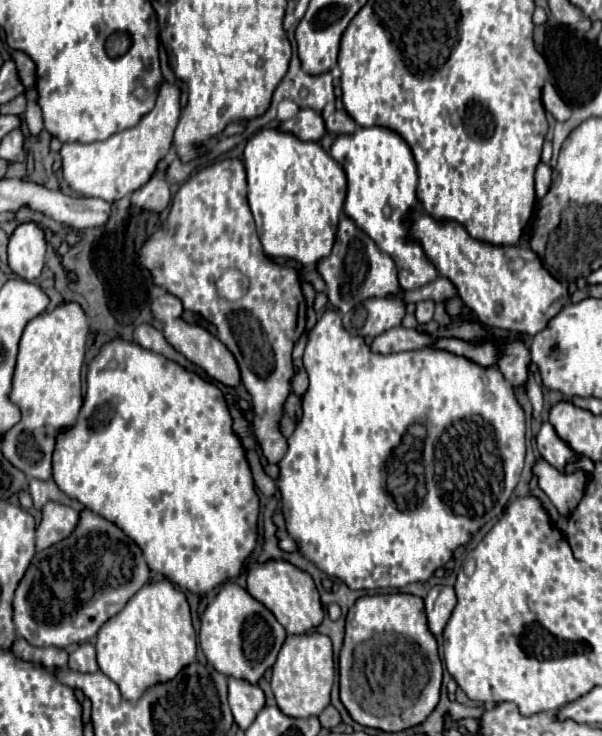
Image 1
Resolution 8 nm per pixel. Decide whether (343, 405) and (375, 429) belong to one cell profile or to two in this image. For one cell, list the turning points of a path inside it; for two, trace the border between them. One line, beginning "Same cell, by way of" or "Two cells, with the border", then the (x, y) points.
Same cell, by way of (363, 413)

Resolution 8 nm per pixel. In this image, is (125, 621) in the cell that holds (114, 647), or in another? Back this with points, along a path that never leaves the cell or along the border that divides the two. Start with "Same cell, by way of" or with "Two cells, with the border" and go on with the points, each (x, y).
Same cell, by way of (121, 636)

